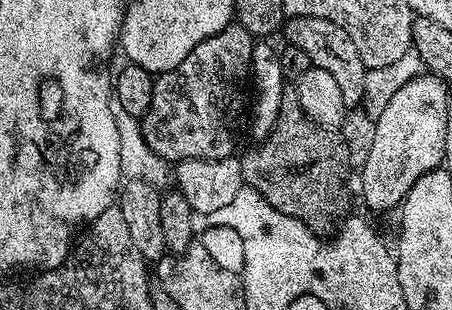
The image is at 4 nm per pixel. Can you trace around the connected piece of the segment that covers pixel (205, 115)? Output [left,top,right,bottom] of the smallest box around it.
[140,23,253,163]

